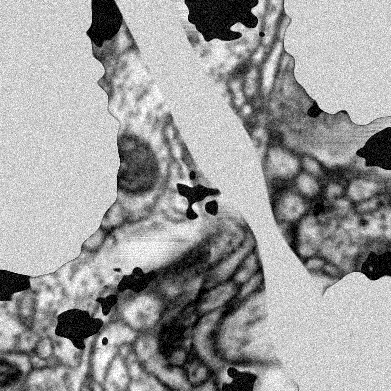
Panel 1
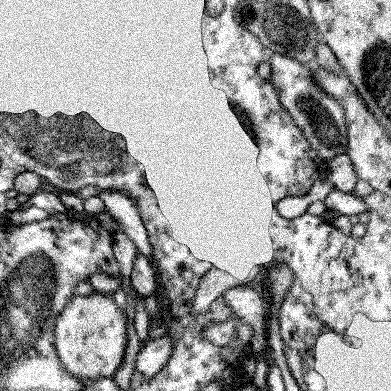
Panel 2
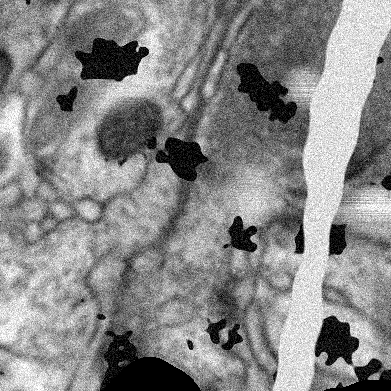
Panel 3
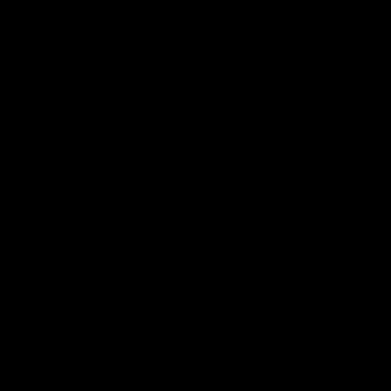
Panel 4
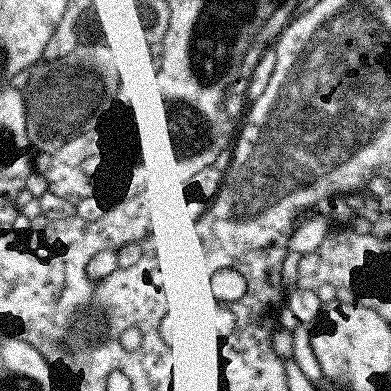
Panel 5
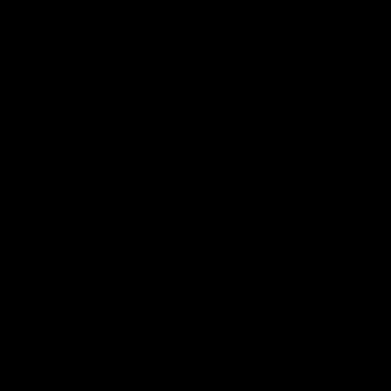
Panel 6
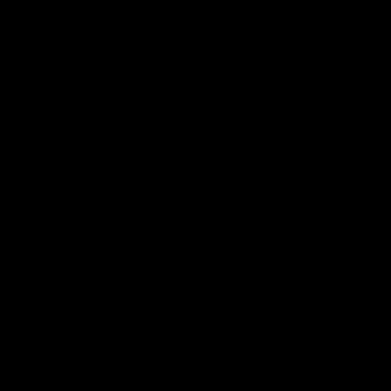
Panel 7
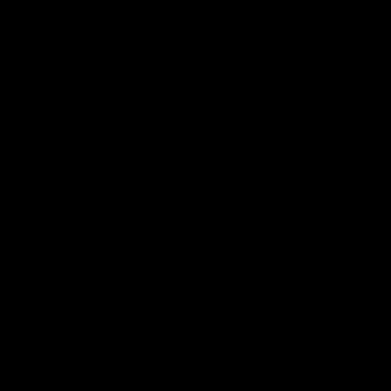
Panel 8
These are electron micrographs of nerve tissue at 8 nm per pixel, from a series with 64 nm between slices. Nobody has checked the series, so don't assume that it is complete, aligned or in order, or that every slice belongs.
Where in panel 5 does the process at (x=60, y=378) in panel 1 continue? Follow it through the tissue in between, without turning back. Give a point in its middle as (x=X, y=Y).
(x=15, y=386)

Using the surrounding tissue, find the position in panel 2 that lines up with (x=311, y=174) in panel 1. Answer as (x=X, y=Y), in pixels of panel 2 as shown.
(x=94, y=196)

